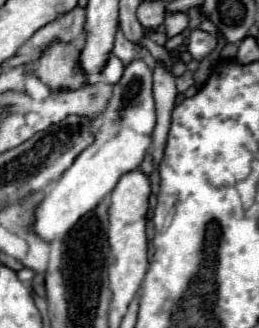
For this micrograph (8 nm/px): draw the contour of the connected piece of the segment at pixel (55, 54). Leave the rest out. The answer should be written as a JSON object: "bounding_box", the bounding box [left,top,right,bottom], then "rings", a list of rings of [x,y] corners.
{"bounding_box":[34,42,86,92],"rings":[[[54,42],[52,46],[46,48],[34,72],[52,92],[78,90],[86,84],[78,56],[80,50],[72,48],[70,44]]]}

